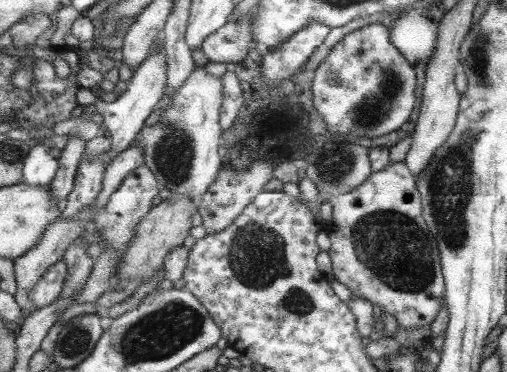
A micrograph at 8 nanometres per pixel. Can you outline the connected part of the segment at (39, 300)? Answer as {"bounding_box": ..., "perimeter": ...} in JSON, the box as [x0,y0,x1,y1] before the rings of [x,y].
{"bounding_box":[28,259,68,310],"perimeter":[[[60,259],[57,264],[48,268],[28,296],[32,299],[36,310],[46,307],[58,299],[66,278],[68,278],[68,267],[66,267],[64,259]]]}

